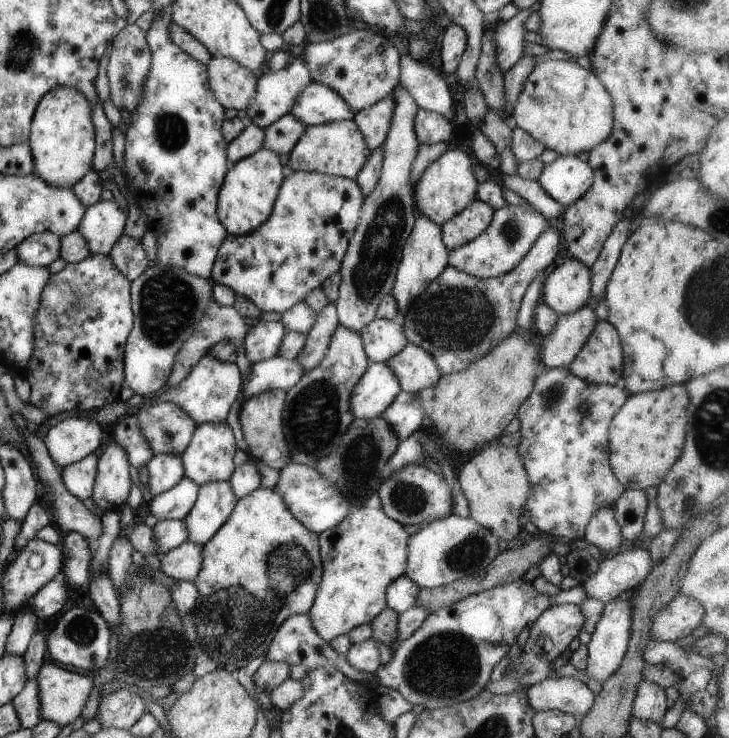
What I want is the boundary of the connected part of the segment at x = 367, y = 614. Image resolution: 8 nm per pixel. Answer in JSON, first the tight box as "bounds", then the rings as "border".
{"bounds":[310,507,410,642],"border":[[[359,507],[340,521],[340,524],[318,534],[320,554],[323,562],[323,576],[310,608],[310,620],[318,636],[326,642],[348,634],[352,628],[371,622],[387,607],[386,588],[406,572],[408,560],[408,538],[410,534],[404,525],[388,518],[381,508]]]}

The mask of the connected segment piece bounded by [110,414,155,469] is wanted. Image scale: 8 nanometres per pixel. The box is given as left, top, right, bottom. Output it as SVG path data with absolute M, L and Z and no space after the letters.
M134 414L120 418L110 438L122 445L122 448L126 450L126 454L128 454L126 460L134 468L139 469L142 466L146 466L147 462L152 460L152 457L155 455L152 452L152 448L150 448L150 444L148 444L148 440L140 432L138 418Z

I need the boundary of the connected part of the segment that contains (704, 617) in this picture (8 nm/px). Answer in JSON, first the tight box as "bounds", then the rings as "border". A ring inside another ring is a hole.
{"bounds":[650,595,709,642],"border":[[[678,595],[666,608],[656,612],[650,638],[676,642],[690,636],[698,626],[708,621],[709,613],[698,600],[686,595]]]}

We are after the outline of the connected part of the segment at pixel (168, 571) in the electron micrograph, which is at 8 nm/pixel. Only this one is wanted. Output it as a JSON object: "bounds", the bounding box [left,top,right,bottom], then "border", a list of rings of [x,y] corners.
{"bounds":[159,540,204,581],"border":[[[187,540],[184,544],[168,554],[159,556],[161,571],[164,575],[174,578],[176,581],[196,581],[196,576],[202,568],[202,550],[204,547],[198,542]]]}

